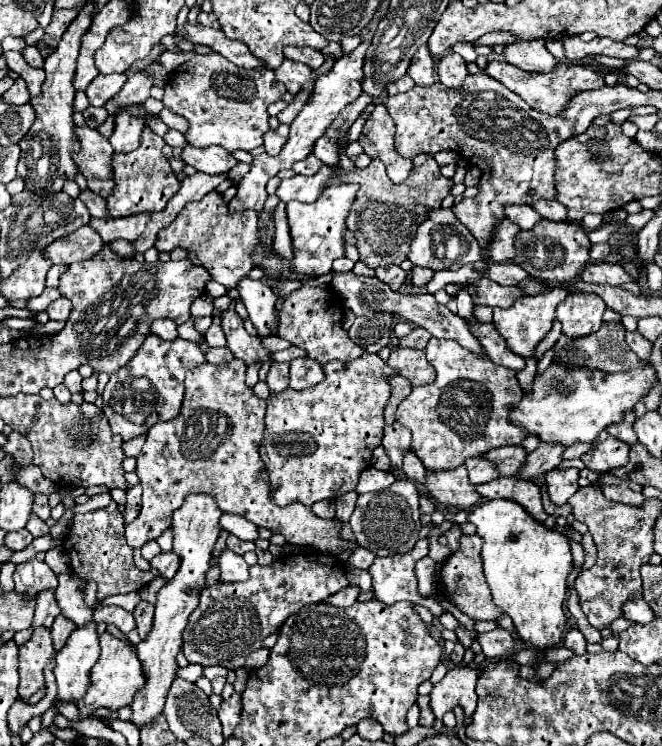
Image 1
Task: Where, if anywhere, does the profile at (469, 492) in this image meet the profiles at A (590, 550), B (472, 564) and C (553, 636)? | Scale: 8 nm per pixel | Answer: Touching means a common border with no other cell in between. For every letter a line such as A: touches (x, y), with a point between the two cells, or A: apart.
A: apart
B: apart
C: touches (476, 505)

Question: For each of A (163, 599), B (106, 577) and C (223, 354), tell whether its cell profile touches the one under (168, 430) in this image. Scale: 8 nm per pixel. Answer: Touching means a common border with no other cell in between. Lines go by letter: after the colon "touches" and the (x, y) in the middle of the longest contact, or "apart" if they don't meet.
A: touches (197, 492)
B: touches (125, 538)
C: touches (219, 363)

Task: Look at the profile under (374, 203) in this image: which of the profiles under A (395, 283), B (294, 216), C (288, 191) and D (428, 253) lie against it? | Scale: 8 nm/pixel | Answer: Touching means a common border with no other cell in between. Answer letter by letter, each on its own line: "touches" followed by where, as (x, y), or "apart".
A: touches (388, 265)
B: touches (354, 198)
C: touches (331, 174)
D: touches (418, 229)

